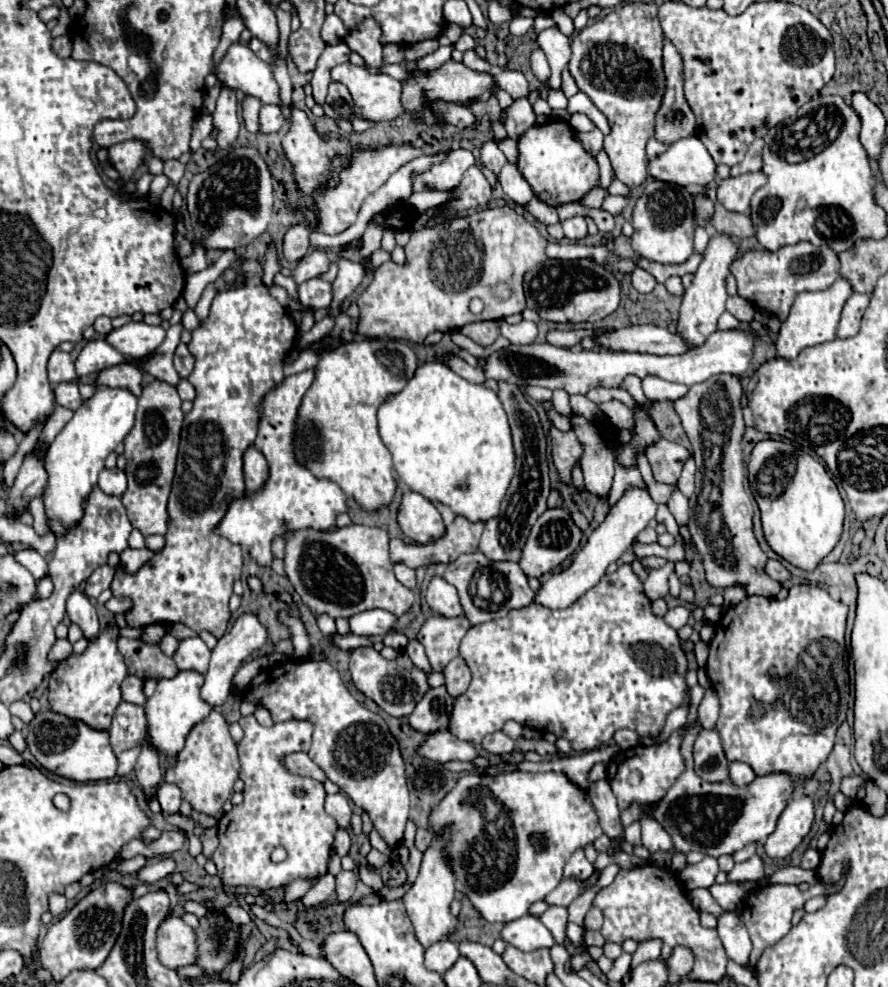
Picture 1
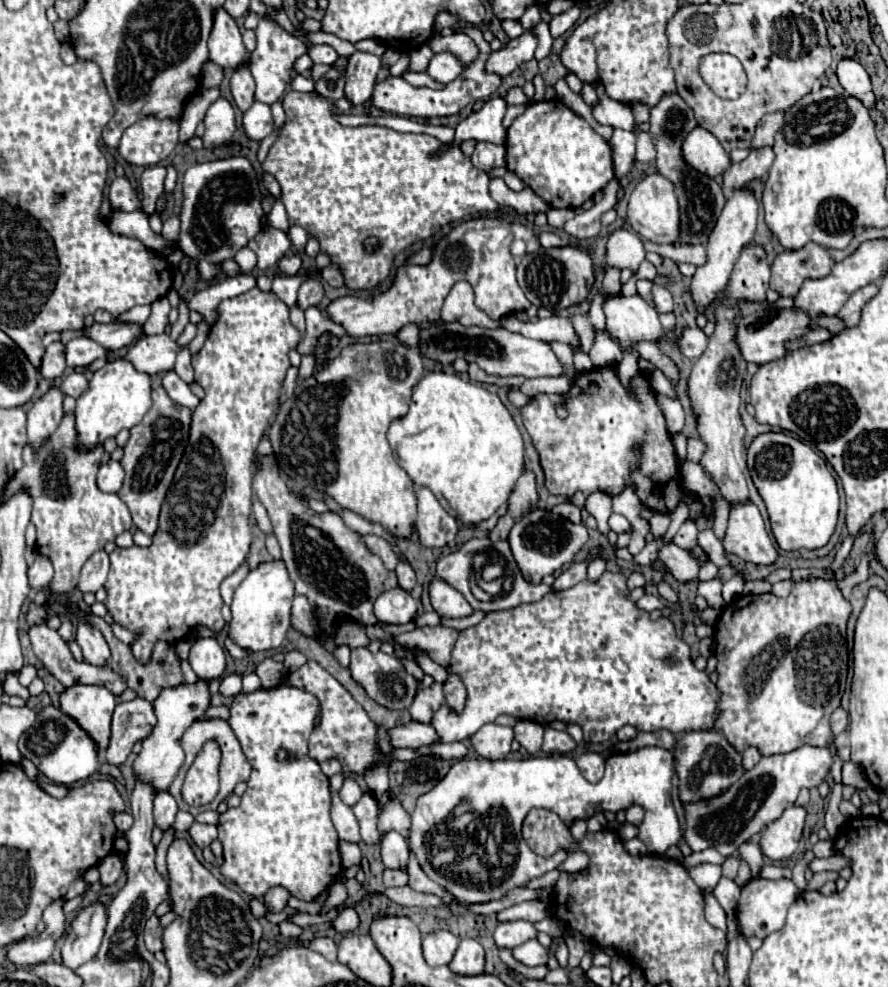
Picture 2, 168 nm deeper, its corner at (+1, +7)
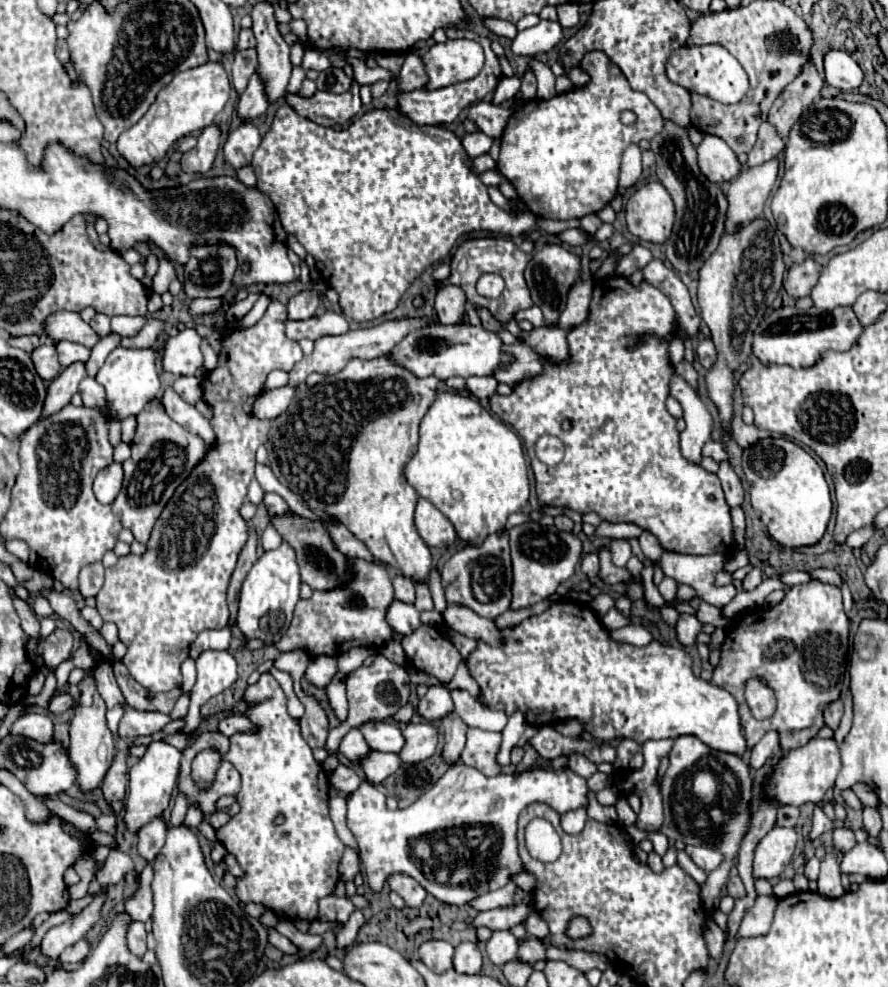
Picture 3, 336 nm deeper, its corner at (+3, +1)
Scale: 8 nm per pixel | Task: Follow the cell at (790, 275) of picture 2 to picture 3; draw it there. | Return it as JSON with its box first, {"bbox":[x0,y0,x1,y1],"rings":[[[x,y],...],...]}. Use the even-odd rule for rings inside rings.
{"bbox":[783,256,821,298],"rings":[[[809,256],[803,264],[793,264],[787,274],[785,274],[785,282],[783,288],[789,296],[793,298],[801,298],[801,296],[809,296],[811,288],[817,284],[817,278],[821,274],[821,266]]]}

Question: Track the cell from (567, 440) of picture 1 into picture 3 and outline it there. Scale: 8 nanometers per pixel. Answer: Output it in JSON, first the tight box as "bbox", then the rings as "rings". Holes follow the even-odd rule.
{"bbox":[491,276,733,556],"rings":[[[623,276],[601,278],[593,288],[589,320],[577,328],[571,328],[567,336],[571,360],[567,364],[547,362],[541,376],[533,380],[521,380],[513,386],[509,396],[493,394],[491,410],[505,424],[513,426],[523,438],[541,504],[565,506],[579,514],[597,512],[609,522],[631,522],[653,532],[665,550],[683,554],[721,552],[725,556],[733,556],[731,516],[719,478],[707,474],[701,466],[691,464],[681,456],[675,418],[665,408],[671,378],[667,340],[671,340],[675,334],[675,310],[661,290],[647,282],[643,282],[641,288],[635,288]],[[639,334],[647,334],[649,340],[645,340],[641,346],[633,346]],[[563,420],[571,422],[569,432],[561,428]],[[543,434],[557,436],[565,444],[563,462],[557,466],[547,466],[535,456],[535,442]]]}

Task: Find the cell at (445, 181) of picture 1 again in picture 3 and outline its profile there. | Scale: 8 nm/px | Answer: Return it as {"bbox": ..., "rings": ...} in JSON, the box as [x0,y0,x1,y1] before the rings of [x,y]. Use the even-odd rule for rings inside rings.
{"bbox":[463,132,493,158],"rings":[[[473,132],[473,134],[467,134],[463,138],[463,148],[465,148],[469,158],[477,158],[481,154],[487,154],[491,144],[493,144],[493,138],[485,136],[483,132]]]}

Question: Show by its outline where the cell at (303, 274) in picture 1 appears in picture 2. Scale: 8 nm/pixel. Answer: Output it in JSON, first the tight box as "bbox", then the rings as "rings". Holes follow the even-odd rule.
{"bbox":[279,254,301,276],"rings":[[[287,254],[283,256],[283,260],[279,260],[279,270],[287,276],[295,276],[299,268],[301,268],[301,258],[297,254]]]}

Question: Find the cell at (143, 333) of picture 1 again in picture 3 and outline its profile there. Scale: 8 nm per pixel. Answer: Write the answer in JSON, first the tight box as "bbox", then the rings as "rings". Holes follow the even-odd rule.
{"bbox":[45,312,99,348],"rings":[[[77,312],[51,314],[45,324],[45,334],[55,342],[69,340],[87,348],[93,348],[99,342],[99,334],[87,322],[83,322]]]}

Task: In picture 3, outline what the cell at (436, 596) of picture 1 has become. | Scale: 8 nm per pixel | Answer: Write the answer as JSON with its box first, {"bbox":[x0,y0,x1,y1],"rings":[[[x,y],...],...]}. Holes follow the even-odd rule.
{"bbox":[441,604,499,646],"rings":[[[447,604],[447,608],[441,612],[443,622],[447,624],[447,628],[475,638],[475,640],[485,640],[491,646],[499,644],[499,630],[493,624],[493,620],[481,618],[479,614],[473,614],[473,610],[469,610],[467,606],[457,606],[457,604]]]}

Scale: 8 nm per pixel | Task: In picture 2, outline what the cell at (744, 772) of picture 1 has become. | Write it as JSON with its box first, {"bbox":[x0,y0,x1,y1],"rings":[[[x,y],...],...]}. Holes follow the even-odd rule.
{"bbox":[743,748,761,770],"rings":[[[747,748],[743,752],[743,766],[745,766],[745,770],[751,770],[759,762],[759,758],[761,758],[759,748]]]}

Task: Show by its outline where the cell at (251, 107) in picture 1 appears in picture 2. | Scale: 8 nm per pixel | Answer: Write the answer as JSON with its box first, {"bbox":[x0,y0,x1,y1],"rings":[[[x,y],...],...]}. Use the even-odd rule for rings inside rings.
{"bbox":[231,64,255,110],"rings":[[[241,64],[233,70],[231,76],[231,94],[235,104],[239,106],[239,110],[247,110],[251,108],[251,104],[255,102],[255,80],[249,72],[247,64]]]}

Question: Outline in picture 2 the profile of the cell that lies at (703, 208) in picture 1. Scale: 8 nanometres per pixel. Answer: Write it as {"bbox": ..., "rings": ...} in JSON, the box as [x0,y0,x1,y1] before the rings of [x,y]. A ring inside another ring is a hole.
{"bbox":[649,94,725,244],"rings":[[[679,94],[663,96],[663,100],[651,108],[649,118],[649,136],[657,148],[657,172],[665,176],[675,186],[675,194],[679,200],[679,212],[681,212],[681,224],[679,224],[679,242],[681,244],[705,244],[723,206],[725,206],[725,194],[723,188],[707,176],[699,176],[697,170],[693,170],[685,158],[681,144],[685,136],[697,126],[697,120],[691,112],[691,108],[685,104],[685,100]]]}

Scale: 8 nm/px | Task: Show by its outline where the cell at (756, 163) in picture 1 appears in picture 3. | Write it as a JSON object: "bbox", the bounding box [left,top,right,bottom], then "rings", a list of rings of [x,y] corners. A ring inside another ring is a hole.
{"bbox":[767,62,823,138],"rings":[[[807,62],[801,70],[801,74],[781,92],[781,96],[775,100],[773,108],[769,110],[767,122],[781,134],[781,138],[787,136],[793,122],[799,118],[799,114],[811,106],[815,96],[819,96],[823,88],[823,78],[819,76],[813,62]]]}

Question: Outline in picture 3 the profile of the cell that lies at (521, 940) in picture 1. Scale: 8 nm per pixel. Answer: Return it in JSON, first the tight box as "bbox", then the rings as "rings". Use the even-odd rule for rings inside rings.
{"bbox":[487,930,519,966],"rings":[[[509,930],[493,932],[491,940],[487,942],[489,960],[497,966],[503,966],[505,962],[517,958],[517,946],[519,946],[519,940]]]}

